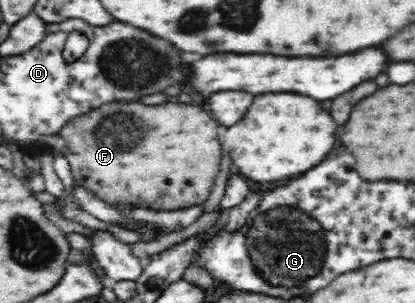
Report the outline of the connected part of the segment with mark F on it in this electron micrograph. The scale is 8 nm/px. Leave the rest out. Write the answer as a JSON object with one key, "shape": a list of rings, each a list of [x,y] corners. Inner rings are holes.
{"shape":[[[189,101],[185,103],[165,103],[165,105],[141,105],[141,102],[135,103],[121,103],[113,102],[110,104],[103,104],[94,110],[87,112],[86,114],[79,115],[77,118],[71,119],[59,136],[64,140],[66,150],[61,155],[67,159],[69,166],[71,166],[71,174],[73,174],[73,186],[85,188],[87,192],[95,194],[96,199],[101,199],[104,203],[107,203],[110,207],[118,210],[119,207],[124,209],[152,209],[155,211],[161,210],[181,210],[189,209],[189,207],[201,206],[209,197],[211,193],[211,187],[215,185],[215,179],[217,173],[219,173],[219,163],[221,163],[221,140],[220,135],[222,130],[217,128],[217,121],[211,119],[211,115],[203,109],[199,109],[198,106],[194,106]]]}

